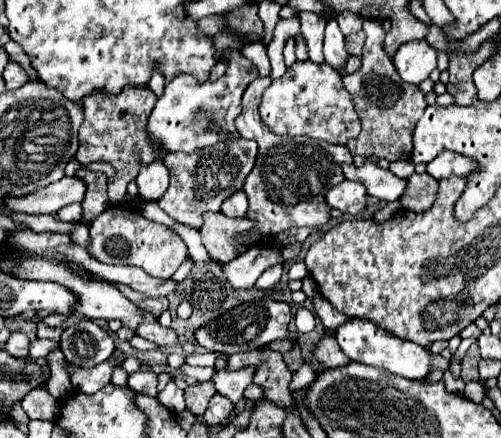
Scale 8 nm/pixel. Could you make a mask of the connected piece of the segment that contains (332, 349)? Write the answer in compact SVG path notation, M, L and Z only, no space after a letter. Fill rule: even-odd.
M326 331L312 349L312 361L322 363L324 367L342 367L342 365L348 365L350 359L344 355L340 345L336 343L336 337Z

